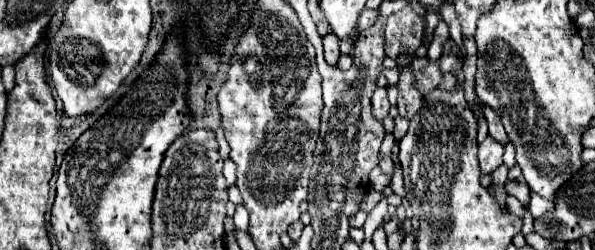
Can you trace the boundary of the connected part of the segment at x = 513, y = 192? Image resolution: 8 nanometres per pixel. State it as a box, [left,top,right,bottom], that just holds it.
[506,176,530,204]

